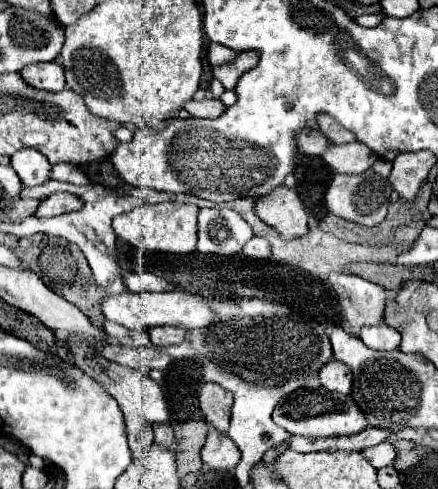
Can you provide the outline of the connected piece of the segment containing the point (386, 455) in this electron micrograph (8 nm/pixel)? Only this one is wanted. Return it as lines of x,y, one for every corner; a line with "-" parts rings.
382,442
380,446
366,448
366,450
362,450
362,454
364,454
364,458
366,458
374,468
392,466
392,464
394,464
394,458
396,458
394,446
392,446
390,442

